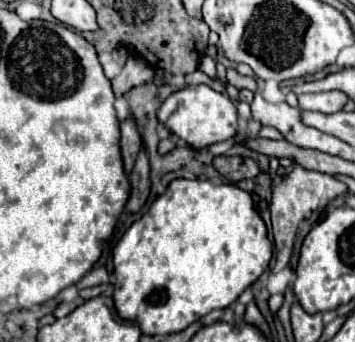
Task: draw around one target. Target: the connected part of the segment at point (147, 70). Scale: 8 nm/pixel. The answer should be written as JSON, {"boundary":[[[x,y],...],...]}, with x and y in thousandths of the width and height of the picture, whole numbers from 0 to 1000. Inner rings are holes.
{"boundary":[[[369,161],[346,196],[346,208],[313,231],[318,243],[318,272],[330,284],[341,284],[352,266],[363,266],[369,254],[386,254],[386,249],[408,249],[414,237],[431,231],[431,196],[403,173],[403,167],[380,167]]]}

